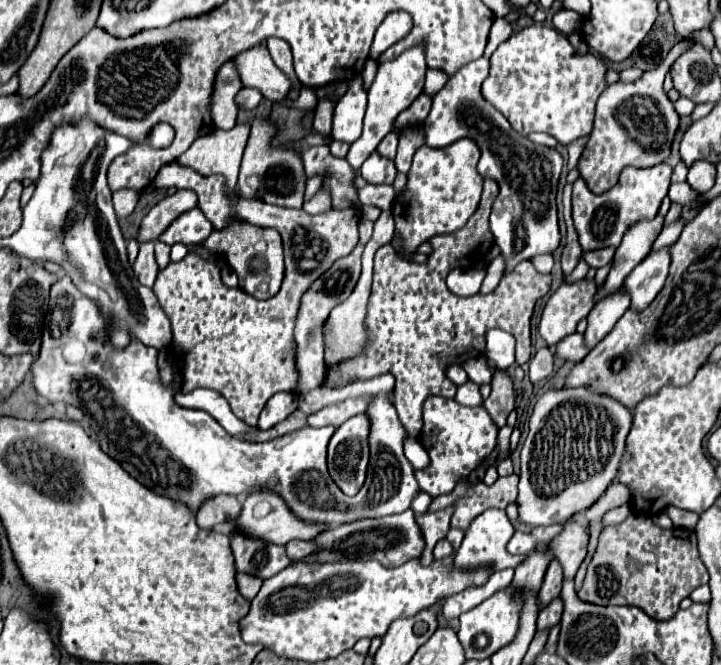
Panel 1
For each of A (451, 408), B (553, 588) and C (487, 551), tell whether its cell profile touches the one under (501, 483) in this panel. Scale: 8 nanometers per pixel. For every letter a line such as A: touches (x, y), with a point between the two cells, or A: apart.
A: touches (452, 488)
B: apart
C: touches (483, 512)

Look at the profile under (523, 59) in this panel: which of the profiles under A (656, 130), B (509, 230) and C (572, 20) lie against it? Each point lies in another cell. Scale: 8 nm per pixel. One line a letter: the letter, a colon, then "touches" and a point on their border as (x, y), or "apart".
A: touches (594, 110)
B: touches (495, 107)
C: touches (560, 31)

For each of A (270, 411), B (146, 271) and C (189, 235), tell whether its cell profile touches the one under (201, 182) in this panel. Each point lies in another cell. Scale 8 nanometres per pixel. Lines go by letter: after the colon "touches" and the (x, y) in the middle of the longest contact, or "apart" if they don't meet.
A: touches (267, 401)
B: touches (156, 278)
C: touches (206, 216)

